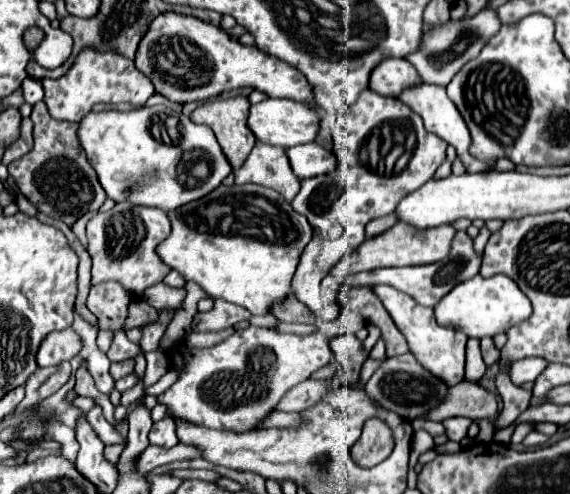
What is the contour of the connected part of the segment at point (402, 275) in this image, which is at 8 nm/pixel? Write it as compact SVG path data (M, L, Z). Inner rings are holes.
M456 232L450 252L446 258L426 264L426 266L404 266L404 268L378 268L378 270L370 270L370 272L362 272L362 274L352 274L346 278L348 286L376 286L376 284L390 284L402 292L406 292L408 296L412 296L416 300L416 304L422 306L436 306L454 286L474 278L480 270L482 264L482 256L474 250L472 246L472 238L466 232Z

